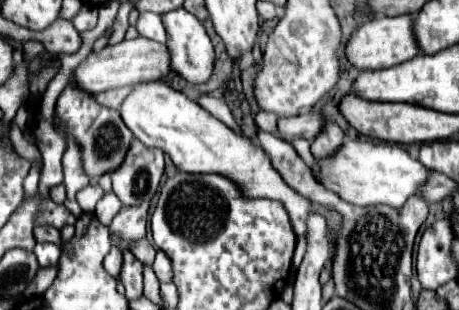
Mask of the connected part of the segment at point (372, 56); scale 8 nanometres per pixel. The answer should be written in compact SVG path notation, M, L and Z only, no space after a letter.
M375 16L369 22L365 22L361 28L357 28L347 44L345 44L345 56L349 64L357 70L381 70L397 66L405 60L411 60L421 50L417 50L417 42L413 36L413 16Z

